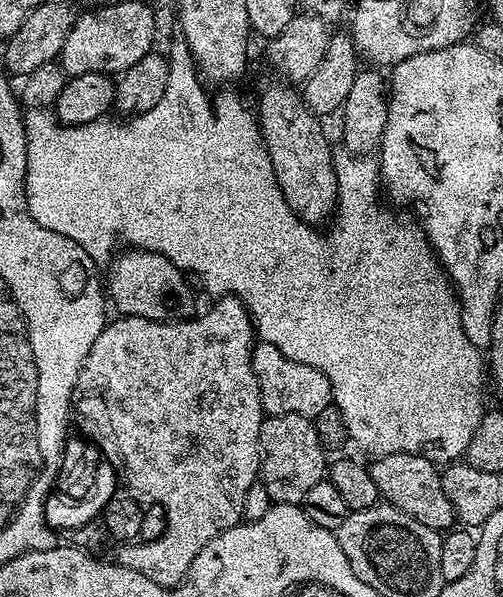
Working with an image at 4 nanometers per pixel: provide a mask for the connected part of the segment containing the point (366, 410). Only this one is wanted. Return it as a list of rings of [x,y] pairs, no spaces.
[[[176,36],[172,42],[172,54],[170,53],[170,65],[172,68],[172,76],[166,80],[166,92],[162,92],[162,100],[158,100],[158,104],[154,104],[154,108],[142,111],[141,114],[133,114],[127,120],[120,120],[124,122],[111,122],[111,117],[103,116],[97,122],[90,124],[78,124],[77,126],[65,126],[61,123],[60,119],[56,117],[55,113],[45,113],[43,110],[24,110],[24,123],[22,128],[26,132],[26,176],[24,177],[24,195],[26,196],[26,204],[30,213],[36,215],[38,224],[42,224],[42,228],[46,228],[50,232],[58,232],[62,236],[66,236],[70,240],[74,240],[74,244],[78,244],[82,248],[86,248],[86,252],[93,256],[101,256],[100,254],[117,253],[116,250],[116,234],[121,234],[122,237],[128,241],[129,247],[141,250],[153,250],[159,254],[166,254],[173,267],[177,270],[198,272],[201,277],[203,289],[208,289],[212,296],[231,296],[240,299],[244,307],[248,310],[248,314],[252,318],[252,325],[255,333],[258,335],[259,341],[269,342],[278,347],[282,352],[282,356],[286,356],[290,360],[298,360],[298,364],[310,364],[310,368],[318,368],[318,372],[322,372],[326,376],[326,380],[330,380],[332,385],[332,400],[333,403],[342,412],[342,420],[348,429],[348,437],[353,443],[357,442],[366,453],[372,454],[371,456],[379,456],[382,454],[417,454],[422,456],[422,448],[424,448],[424,418],[440,418],[440,400],[438,400],[438,380],[452,376],[456,370],[460,370],[462,366],[470,364],[475,358],[478,357],[478,347],[470,344],[470,340],[464,334],[462,328],[462,316],[460,315],[460,304],[456,296],[456,291],[449,279],[447,272],[440,264],[440,259],[436,256],[436,251],[433,250],[431,244],[428,243],[428,237],[424,234],[424,228],[420,225],[419,221],[413,220],[411,217],[403,218],[400,214],[395,214],[391,210],[391,205],[384,206],[385,199],[382,197],[382,179],[380,177],[379,165],[371,157],[361,156],[359,154],[349,154],[347,152],[341,153],[335,159],[336,164],[336,213],[331,219],[330,227],[323,234],[323,229],[317,228],[315,225],[304,222],[301,218],[294,213],[289,206],[284,204],[284,197],[282,196],[282,188],[278,188],[278,180],[274,168],[270,164],[270,156],[268,149],[264,147],[264,140],[260,137],[260,124],[255,113],[252,114],[244,107],[244,102],[238,95],[232,91],[232,88],[224,88],[220,95],[211,102],[208,99],[208,94],[201,85],[202,79],[197,71],[196,64],[192,60],[192,53],[186,44],[183,36]]]

